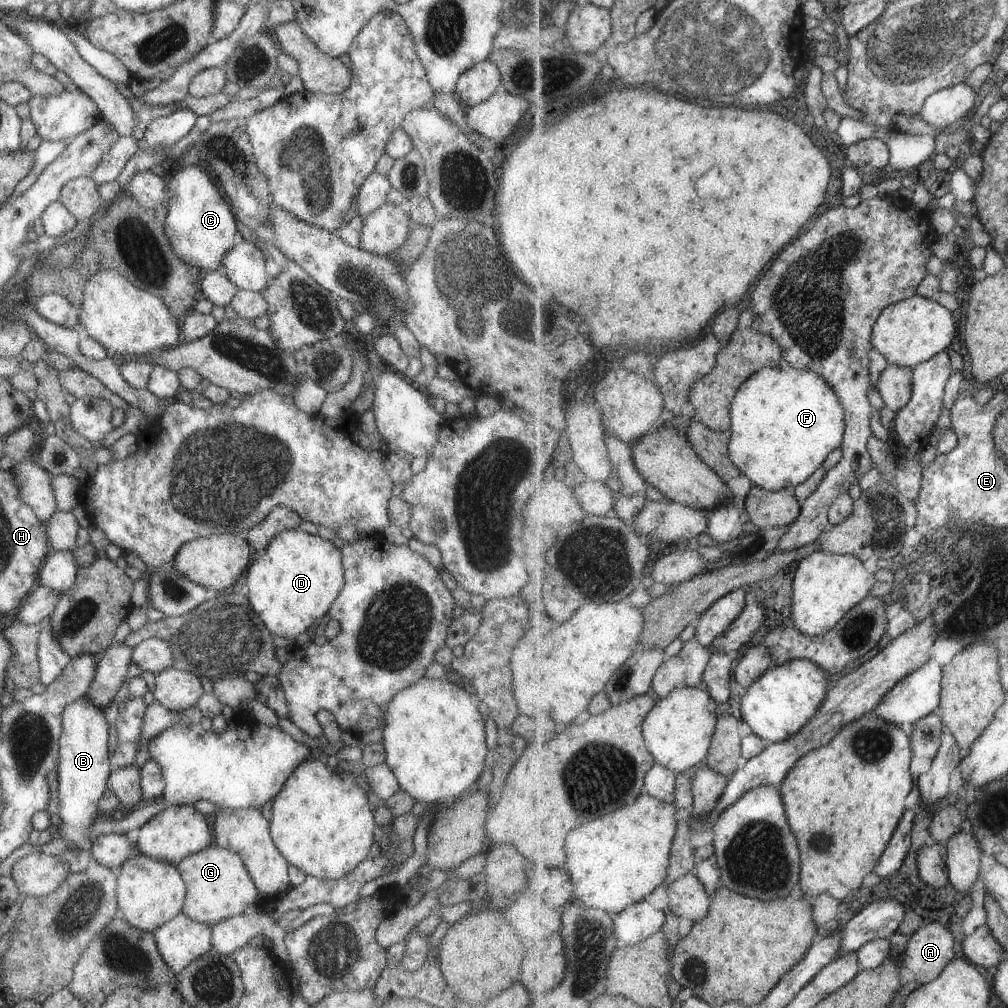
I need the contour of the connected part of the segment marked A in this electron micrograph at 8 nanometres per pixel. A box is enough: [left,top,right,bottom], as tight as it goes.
[903,922,955,985]

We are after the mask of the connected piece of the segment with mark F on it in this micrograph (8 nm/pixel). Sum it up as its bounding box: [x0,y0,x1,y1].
[729,364,846,492]

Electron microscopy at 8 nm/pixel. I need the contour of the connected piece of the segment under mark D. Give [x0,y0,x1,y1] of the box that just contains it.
[243,529,343,638]

